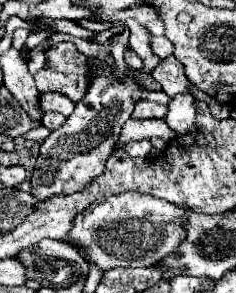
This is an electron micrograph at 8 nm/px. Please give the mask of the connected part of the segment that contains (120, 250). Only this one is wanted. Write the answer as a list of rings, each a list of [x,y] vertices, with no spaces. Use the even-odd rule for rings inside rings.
[[[122,193],[94,203],[86,213],[76,215],[70,239],[86,245],[92,261],[104,271],[114,267],[152,267],[154,261],[160,261],[166,253],[174,253],[178,241],[186,235],[178,209],[180,207],[162,199],[142,197],[140,193]]]

